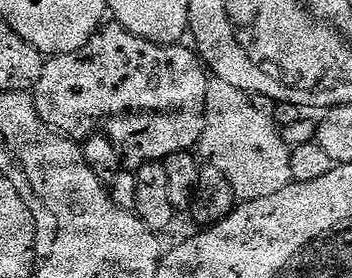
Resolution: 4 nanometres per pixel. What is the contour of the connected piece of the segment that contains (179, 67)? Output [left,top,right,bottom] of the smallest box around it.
[33,25,209,169]

